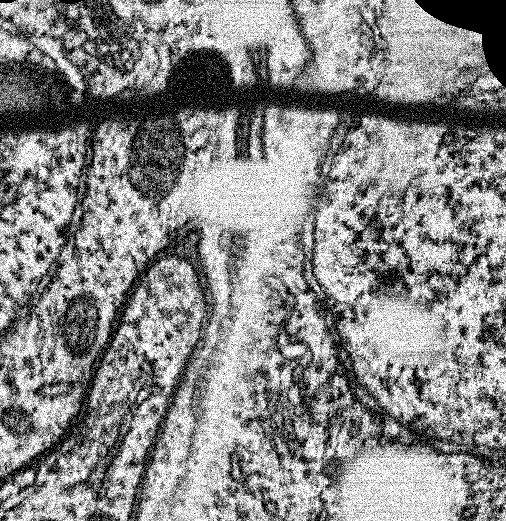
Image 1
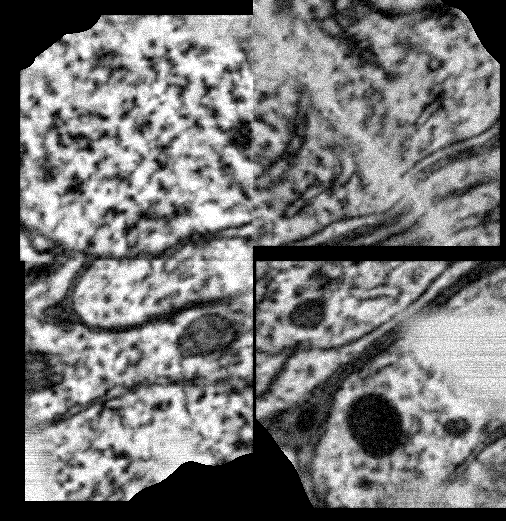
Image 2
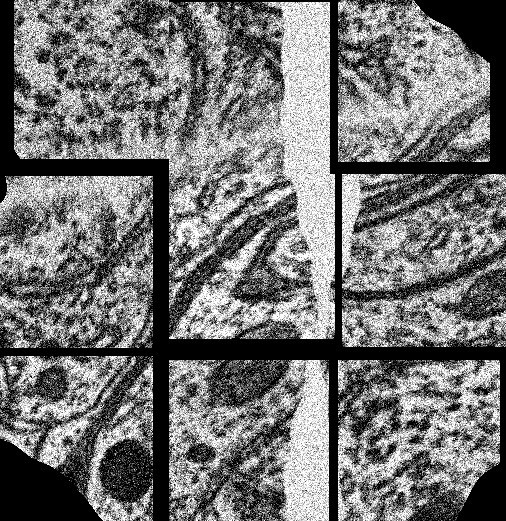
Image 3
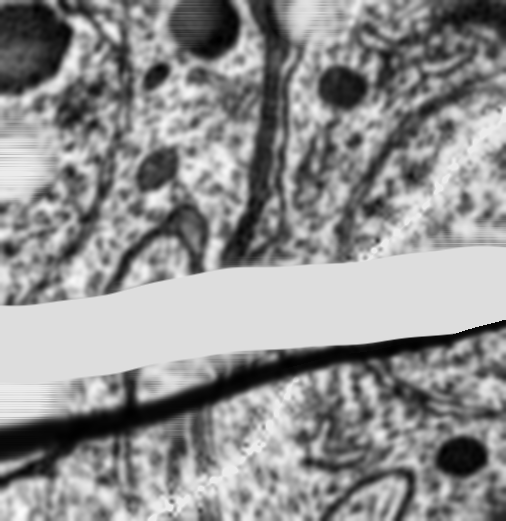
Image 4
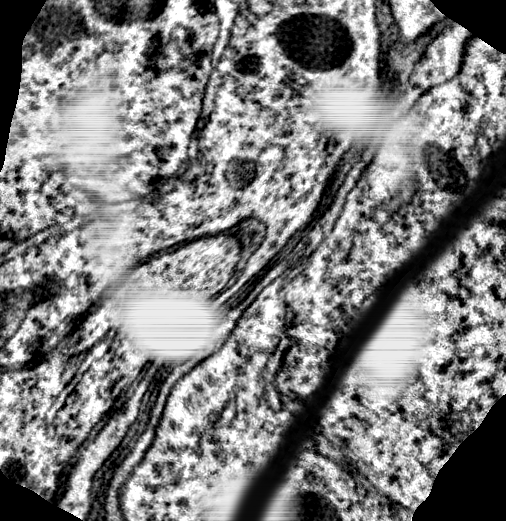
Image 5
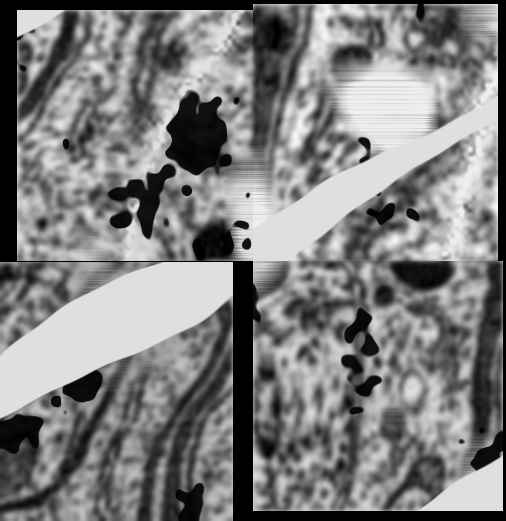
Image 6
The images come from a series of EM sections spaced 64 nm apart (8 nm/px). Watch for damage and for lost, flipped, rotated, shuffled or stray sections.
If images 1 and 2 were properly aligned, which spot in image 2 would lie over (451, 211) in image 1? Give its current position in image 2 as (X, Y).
(157, 119)

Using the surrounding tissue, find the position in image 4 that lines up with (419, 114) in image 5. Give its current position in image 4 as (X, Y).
(312, 58)

